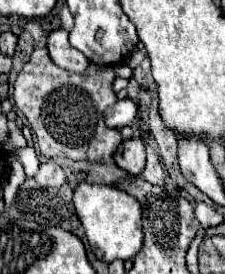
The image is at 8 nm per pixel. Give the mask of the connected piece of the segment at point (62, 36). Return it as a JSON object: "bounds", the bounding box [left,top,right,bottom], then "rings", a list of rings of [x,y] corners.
{"bounds":[48,28,88,72],"rings":[[[58,28],[54,32],[50,32],[48,36],[48,50],[50,50],[50,58],[54,64],[58,64],[64,70],[70,72],[84,72],[86,70],[86,62],[88,58],[82,56],[82,52],[78,52],[76,48],[70,46],[68,42],[68,30]]]}

